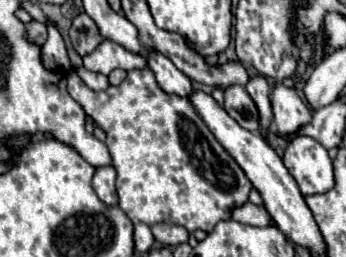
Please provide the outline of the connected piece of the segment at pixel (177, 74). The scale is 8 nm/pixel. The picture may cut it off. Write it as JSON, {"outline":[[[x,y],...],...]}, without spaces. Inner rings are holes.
{"outline":[[[150,51],[148,67],[156,75],[156,81],[162,91],[184,97],[184,99],[188,99],[192,95],[192,81],[180,69],[176,69],[176,65],[168,57],[164,57],[156,51]]]}

